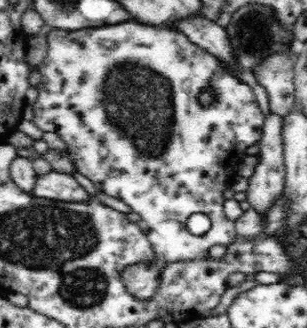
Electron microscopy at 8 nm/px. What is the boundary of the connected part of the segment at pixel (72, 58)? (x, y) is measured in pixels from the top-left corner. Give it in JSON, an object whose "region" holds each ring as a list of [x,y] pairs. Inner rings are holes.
{"region":[[[125,20],[121,23],[101,24],[100,26],[87,26],[80,28],[59,28],[52,27],[46,35],[47,55],[46,59],[37,67],[41,74],[42,84],[39,86],[39,99],[34,104],[35,117],[33,122],[43,132],[55,132],[61,135],[80,173],[90,179],[97,188],[103,190],[107,195],[123,200],[133,211],[141,215],[141,225],[147,231],[151,240],[153,253],[150,259],[131,263],[121,269],[119,276],[125,291],[140,300],[153,297],[161,283],[163,283],[163,271],[169,265],[173,265],[176,259],[189,259],[195,256],[206,256],[209,254],[209,247],[215,244],[225,245],[229,243],[235,235],[234,222],[229,221],[223,213],[222,202],[225,201],[223,191],[230,185],[232,179],[237,176],[237,169],[245,156],[247,147],[256,143],[261,135],[261,127],[264,123],[263,109],[259,107],[259,101],[255,97],[255,91],[251,85],[243,83],[234,77],[223,65],[219,63],[218,57],[208,49],[200,47],[199,44],[189,40],[187,34],[178,30],[173,25],[149,24],[134,20]],[[209,96],[209,100],[203,102],[202,98]],[[195,213],[204,213],[209,219],[209,229],[195,235],[187,227],[187,219]]]}

